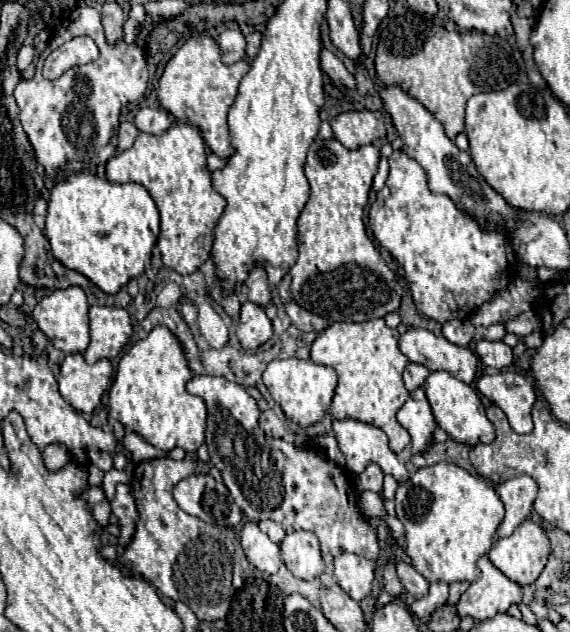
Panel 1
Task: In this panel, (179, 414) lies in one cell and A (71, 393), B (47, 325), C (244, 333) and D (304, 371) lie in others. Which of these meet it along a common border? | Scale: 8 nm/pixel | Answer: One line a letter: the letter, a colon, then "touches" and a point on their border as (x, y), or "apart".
A: touches (111, 384)
B: apart
C: apart
D: apart

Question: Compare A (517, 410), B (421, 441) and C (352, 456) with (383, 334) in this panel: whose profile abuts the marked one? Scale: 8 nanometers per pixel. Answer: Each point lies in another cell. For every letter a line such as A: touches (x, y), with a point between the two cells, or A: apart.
A: apart
B: touches (399, 422)
C: touches (373, 426)

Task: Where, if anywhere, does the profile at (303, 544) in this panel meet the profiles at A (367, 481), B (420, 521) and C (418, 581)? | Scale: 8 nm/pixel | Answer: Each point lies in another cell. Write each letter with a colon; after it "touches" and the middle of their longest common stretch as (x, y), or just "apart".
A: apart
B: apart
C: apart

